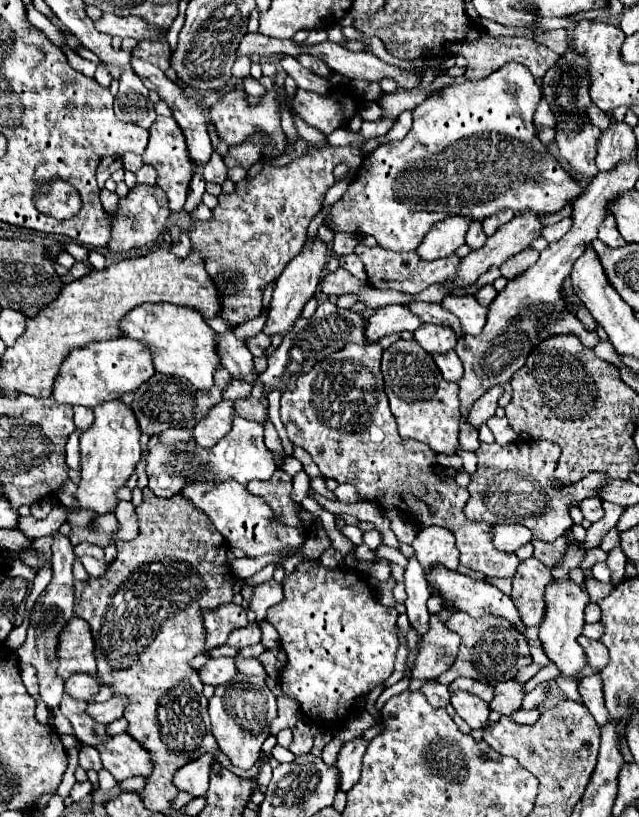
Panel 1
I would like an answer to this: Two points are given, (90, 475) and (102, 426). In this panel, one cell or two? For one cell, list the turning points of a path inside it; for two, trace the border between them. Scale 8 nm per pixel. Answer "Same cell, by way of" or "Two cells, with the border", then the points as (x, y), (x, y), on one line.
Same cell, by way of (93, 462)

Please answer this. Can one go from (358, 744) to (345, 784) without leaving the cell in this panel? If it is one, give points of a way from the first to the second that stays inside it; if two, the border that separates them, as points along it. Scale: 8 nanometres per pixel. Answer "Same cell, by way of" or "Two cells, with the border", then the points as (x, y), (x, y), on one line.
Same cell, by way of (357, 754), (346, 767)

